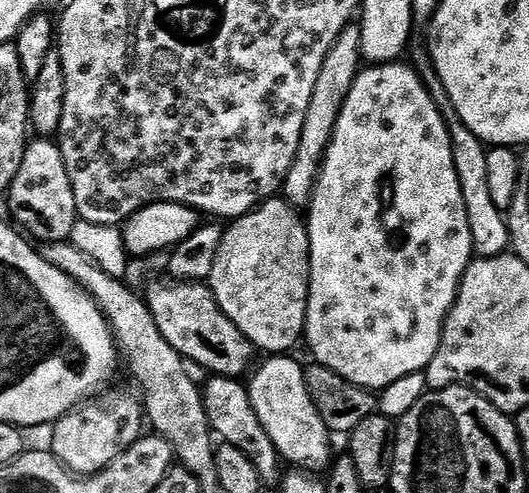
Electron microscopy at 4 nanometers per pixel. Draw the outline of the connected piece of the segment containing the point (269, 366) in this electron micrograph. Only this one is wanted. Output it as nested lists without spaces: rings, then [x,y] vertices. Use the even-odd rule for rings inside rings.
[[[271,356],[263,366],[254,369],[255,374],[250,375],[252,378],[245,386],[250,408],[260,431],[265,432],[276,452],[291,464],[290,467],[306,472],[326,471],[333,460],[331,436],[308,394],[304,368],[291,358]]]

